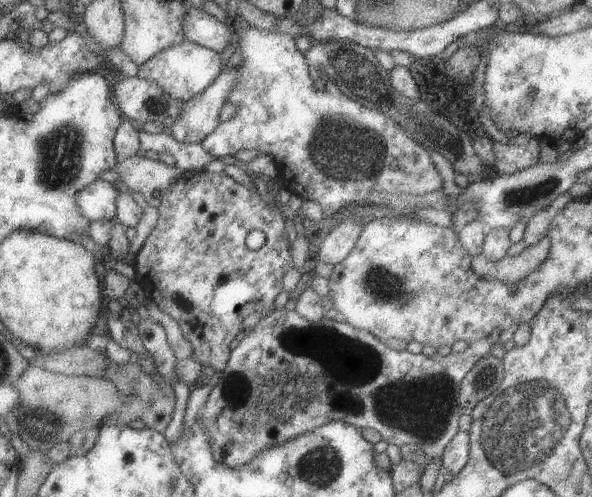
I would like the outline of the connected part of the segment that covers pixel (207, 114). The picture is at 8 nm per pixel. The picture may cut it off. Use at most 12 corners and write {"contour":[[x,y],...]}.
{"contour":[[219,77],[183,105],[167,127],[177,143],[201,143],[221,121],[219,109],[237,79]]}

